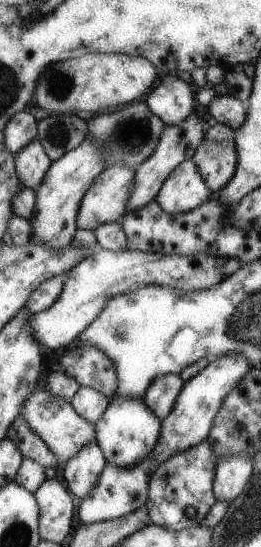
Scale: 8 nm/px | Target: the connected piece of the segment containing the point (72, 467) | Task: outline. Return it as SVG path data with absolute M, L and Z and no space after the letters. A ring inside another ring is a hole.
M90 442L77 450L62 468L62 476L70 492L79 500L86 498L106 463L100 447L95 442Z

